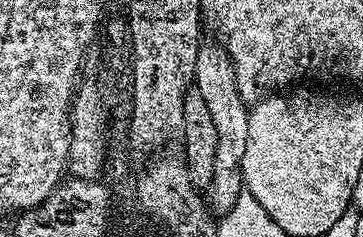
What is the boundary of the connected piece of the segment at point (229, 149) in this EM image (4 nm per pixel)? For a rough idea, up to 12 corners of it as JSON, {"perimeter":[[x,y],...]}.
{"perimeter":[[218,43],[197,54],[193,86],[213,114],[217,158],[205,189],[212,213],[243,187],[249,106]]}

